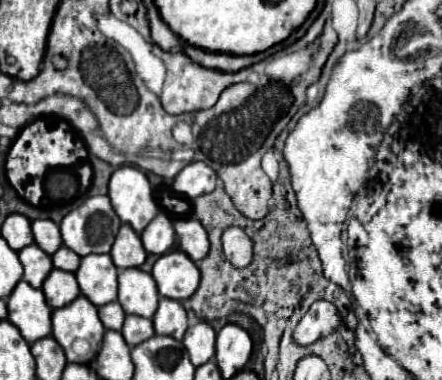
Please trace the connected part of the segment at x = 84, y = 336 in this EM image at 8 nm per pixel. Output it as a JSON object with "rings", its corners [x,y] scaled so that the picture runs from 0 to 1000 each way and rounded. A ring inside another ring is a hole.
{"rings":[[[186,776],[158,803],[118,818],[118,887],[140,908],[154,955],[204,955],[222,934],[235,861],[222,839],[222,813]],[[172,897],[199,903],[195,929],[172,929]]]}

